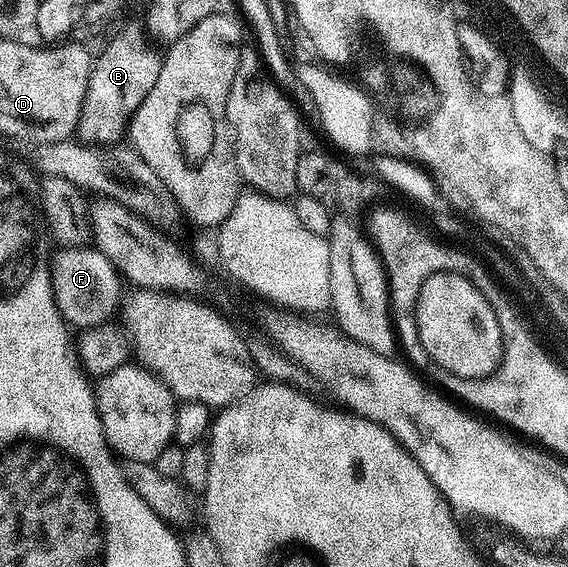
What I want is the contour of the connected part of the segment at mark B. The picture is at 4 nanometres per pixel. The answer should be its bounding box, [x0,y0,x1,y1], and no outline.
[76,28,162,145]

